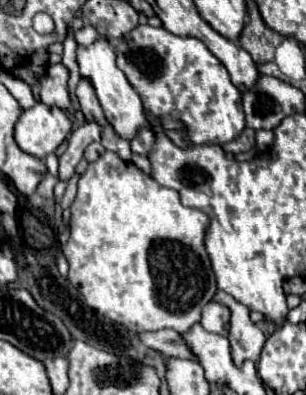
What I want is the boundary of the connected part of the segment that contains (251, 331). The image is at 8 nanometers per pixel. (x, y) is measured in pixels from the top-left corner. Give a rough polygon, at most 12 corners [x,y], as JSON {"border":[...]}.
{"border":[[229,294],[213,298],[231,308],[229,342],[237,366],[259,360],[263,332],[249,320],[249,308]]}

